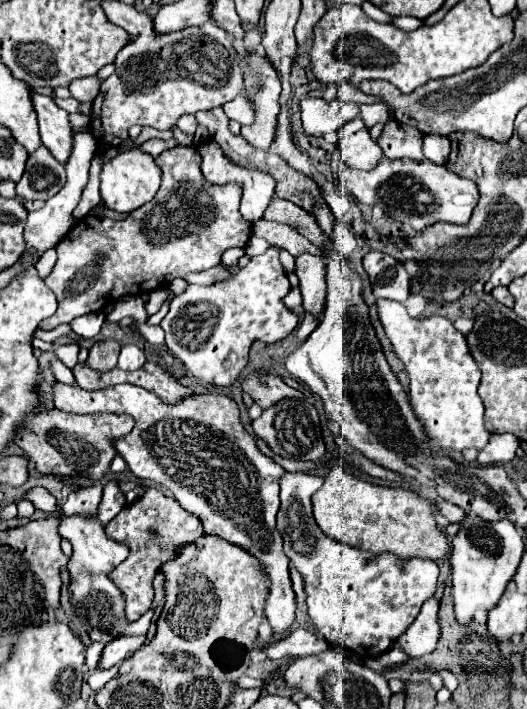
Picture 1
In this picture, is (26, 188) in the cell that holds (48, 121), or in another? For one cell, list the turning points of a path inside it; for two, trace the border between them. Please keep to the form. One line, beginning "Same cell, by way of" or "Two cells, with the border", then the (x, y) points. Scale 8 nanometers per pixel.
Two cells, with the border (41, 145), (44, 145), (52, 153), (52, 156), (54, 156), (54, 158), (58, 162), (60, 162), (60, 164), (65, 165)

